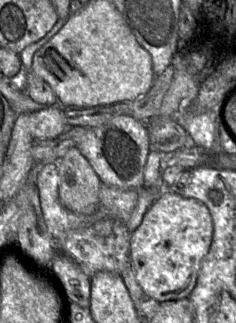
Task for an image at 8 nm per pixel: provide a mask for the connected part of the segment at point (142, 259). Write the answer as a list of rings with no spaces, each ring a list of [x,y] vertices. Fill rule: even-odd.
[[[171,189],[159,190],[157,198],[147,210],[141,224],[131,234],[130,261],[145,295],[160,303],[189,298],[212,239],[213,221],[206,205],[196,199],[183,197]]]

